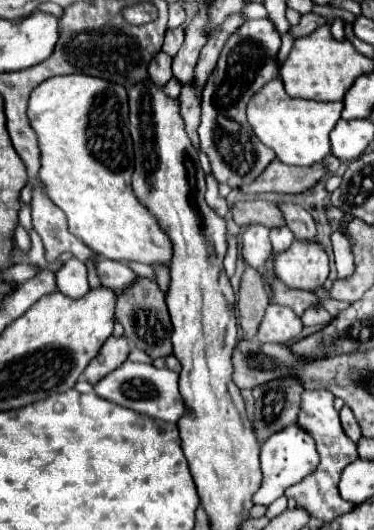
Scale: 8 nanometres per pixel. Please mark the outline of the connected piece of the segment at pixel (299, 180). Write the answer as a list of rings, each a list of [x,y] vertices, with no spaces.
[[[327,156],[323,162],[315,166],[287,166],[277,158],[265,168],[265,172],[249,186],[241,190],[245,194],[261,194],[261,192],[283,192],[283,194],[297,194],[313,188],[325,172],[335,172],[339,168],[339,158]]]

